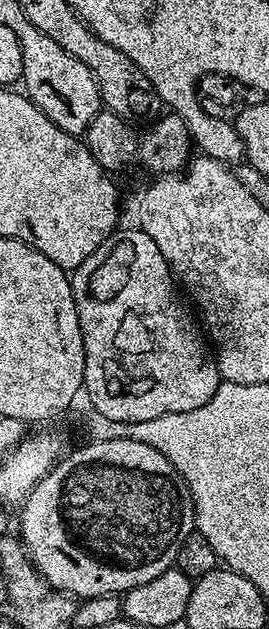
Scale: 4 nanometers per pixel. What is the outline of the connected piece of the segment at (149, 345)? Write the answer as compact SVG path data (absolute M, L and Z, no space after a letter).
M133 228L133 230L117 229L79 268L71 271L70 281L74 304L80 317L80 327L84 337L83 389L86 394L88 390L88 398L92 401L91 409L95 413L107 416L109 420L118 420L119 422L145 422L146 420L154 420L154 416L166 416L174 412L190 412L194 408L202 408L202 404L206 404L206 400L210 400L210 396L214 396L214 392L220 386L222 379L220 370L216 366L216 359L210 353L205 331L202 329L197 315L191 309L188 311L180 303L180 298L176 295L178 283L172 269L169 268L162 252L158 252L158 244L154 244L154 240L150 240L150 236L146 236L144 230L139 228Z

